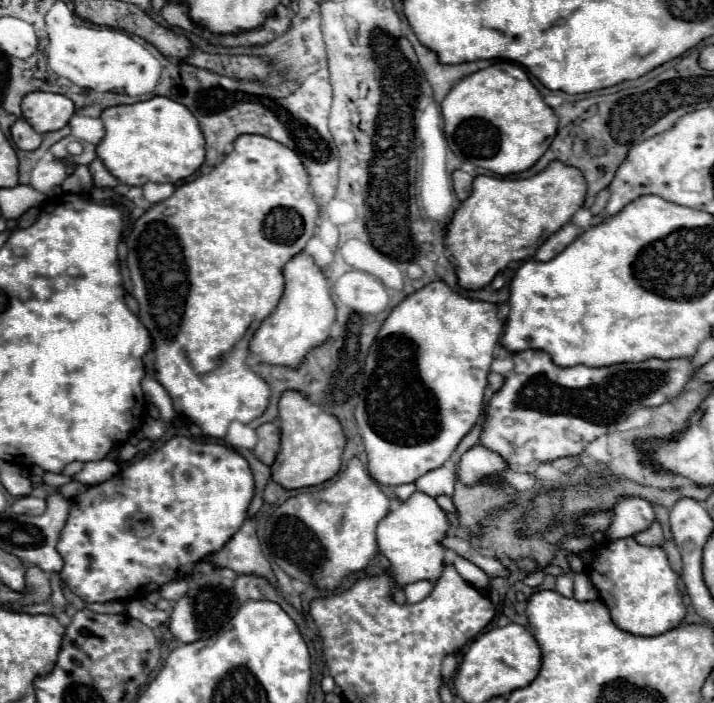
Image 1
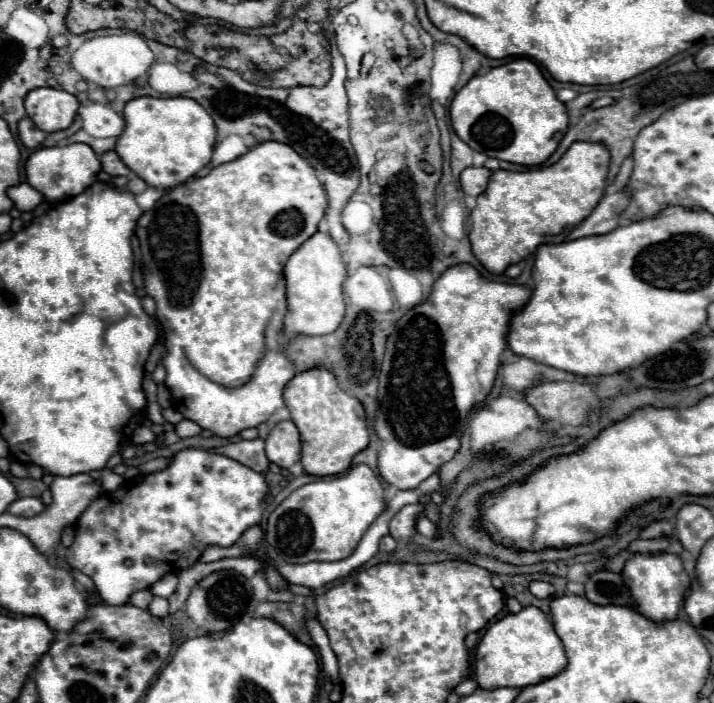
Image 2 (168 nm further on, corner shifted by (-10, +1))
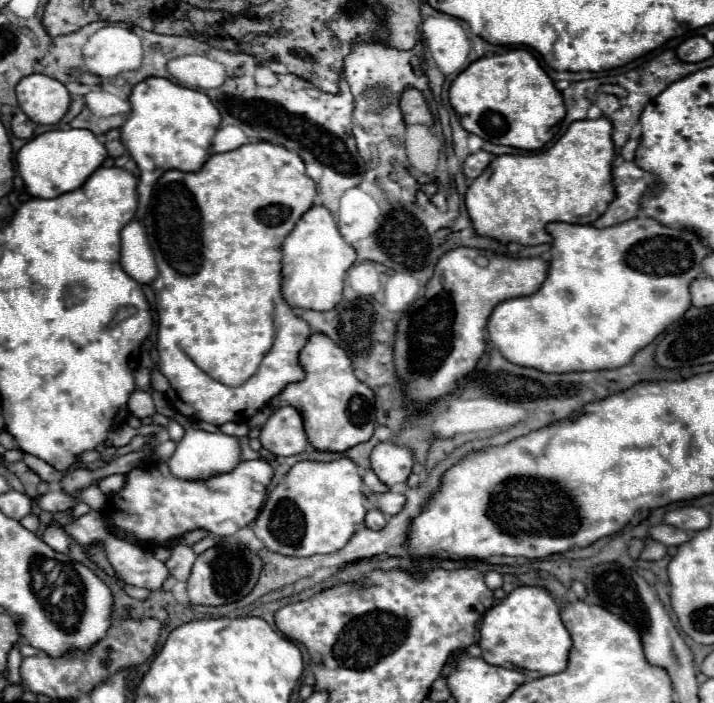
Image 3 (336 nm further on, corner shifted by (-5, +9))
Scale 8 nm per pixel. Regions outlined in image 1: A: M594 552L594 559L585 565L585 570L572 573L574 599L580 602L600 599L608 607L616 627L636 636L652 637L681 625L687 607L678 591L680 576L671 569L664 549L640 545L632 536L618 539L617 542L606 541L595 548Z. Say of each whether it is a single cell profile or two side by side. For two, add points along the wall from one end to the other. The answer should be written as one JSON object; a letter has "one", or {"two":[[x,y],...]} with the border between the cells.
{"A":{"two":[[585,569],[585,572],[598,591],[599,598]]}}

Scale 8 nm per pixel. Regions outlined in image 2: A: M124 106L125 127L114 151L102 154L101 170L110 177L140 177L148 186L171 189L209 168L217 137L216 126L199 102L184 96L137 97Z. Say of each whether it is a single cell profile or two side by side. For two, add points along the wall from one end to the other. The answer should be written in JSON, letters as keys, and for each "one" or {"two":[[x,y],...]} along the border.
{"A":{"two":[[114,150],[123,163],[132,175]]}}

